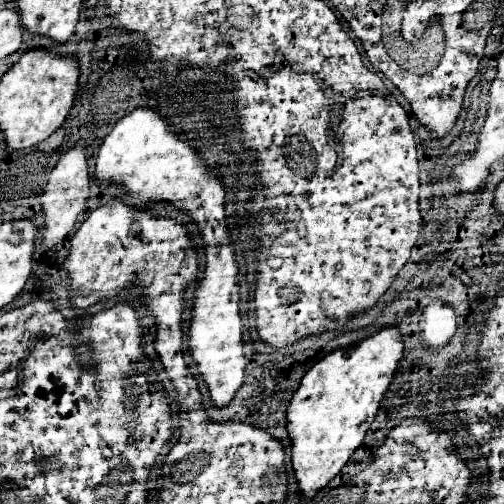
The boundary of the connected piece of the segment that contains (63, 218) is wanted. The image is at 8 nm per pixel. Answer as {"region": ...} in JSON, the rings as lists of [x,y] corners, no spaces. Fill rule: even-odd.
{"region":[[[83,142],[75,144],[65,156],[59,158],[57,166],[53,168],[45,194],[41,198],[41,212],[43,212],[43,236],[41,248],[45,252],[53,250],[55,244],[63,242],[77,224],[77,216],[87,210],[89,200],[89,164],[87,164],[87,148]]]}

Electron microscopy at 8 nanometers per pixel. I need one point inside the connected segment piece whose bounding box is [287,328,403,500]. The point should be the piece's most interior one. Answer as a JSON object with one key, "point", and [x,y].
{"point":[327,418]}

